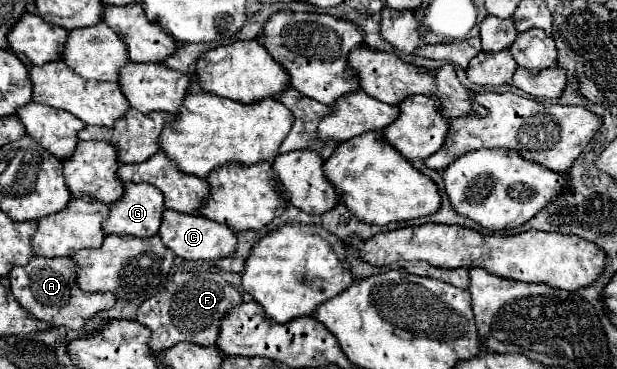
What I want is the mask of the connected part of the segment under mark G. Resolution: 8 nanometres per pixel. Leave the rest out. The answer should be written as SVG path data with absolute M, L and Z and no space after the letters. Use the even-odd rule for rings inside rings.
M123 183L125 193L109 205L109 217L103 221L105 235L151 237L159 231L161 213L165 211L163 193L145 183Z

